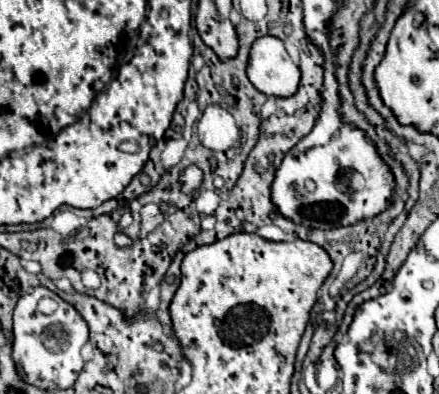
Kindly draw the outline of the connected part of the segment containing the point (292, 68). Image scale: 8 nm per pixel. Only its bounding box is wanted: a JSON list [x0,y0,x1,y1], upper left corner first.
[247,36,301,98]

